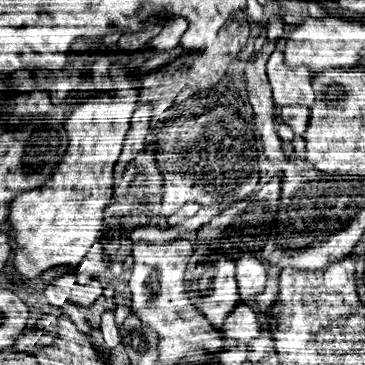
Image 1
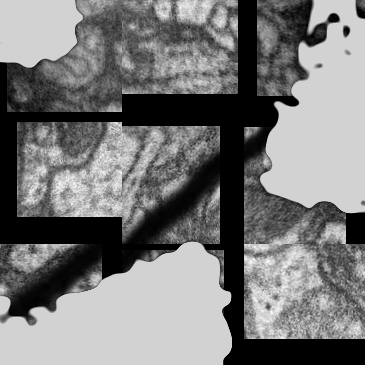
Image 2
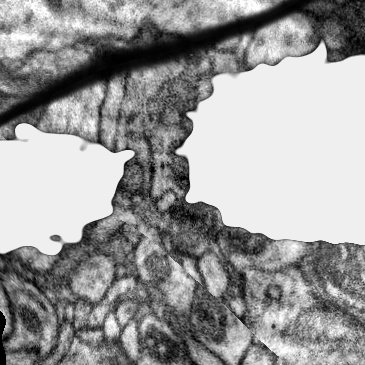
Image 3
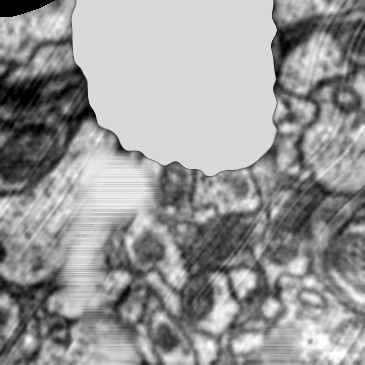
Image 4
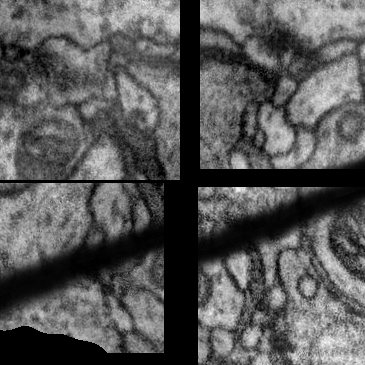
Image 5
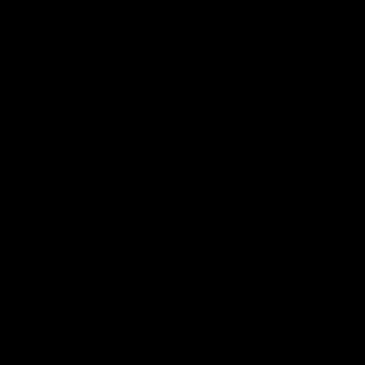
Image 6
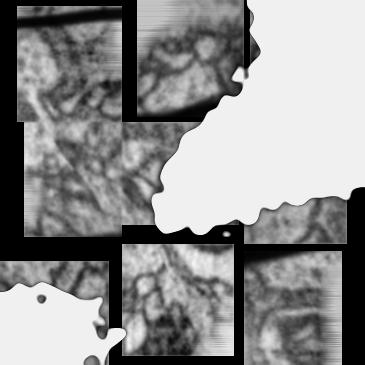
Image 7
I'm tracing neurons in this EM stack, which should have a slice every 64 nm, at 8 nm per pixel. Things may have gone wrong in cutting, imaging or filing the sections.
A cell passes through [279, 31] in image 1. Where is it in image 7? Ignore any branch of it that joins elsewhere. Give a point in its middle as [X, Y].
[147, 81]

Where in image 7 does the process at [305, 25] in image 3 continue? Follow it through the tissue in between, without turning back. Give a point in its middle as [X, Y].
[175, 93]

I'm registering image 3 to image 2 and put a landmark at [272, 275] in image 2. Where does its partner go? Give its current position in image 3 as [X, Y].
[277, 292]

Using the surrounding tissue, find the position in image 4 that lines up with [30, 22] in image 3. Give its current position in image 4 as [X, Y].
[29, 19]

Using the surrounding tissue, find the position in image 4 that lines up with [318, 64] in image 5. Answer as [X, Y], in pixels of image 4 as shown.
[293, 44]

